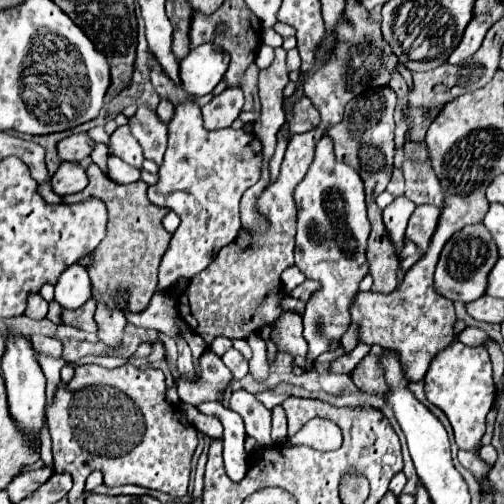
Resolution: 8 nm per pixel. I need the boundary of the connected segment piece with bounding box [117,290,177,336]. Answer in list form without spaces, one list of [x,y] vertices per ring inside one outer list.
[[[122,290],[122,293],[117,296],[117,300],[119,300],[125,316],[129,318],[129,322],[133,322],[137,326],[145,326],[145,328],[155,328],[169,336],[177,334],[177,324],[175,324],[177,306],[175,306],[175,300],[167,292],[155,293],[146,312],[140,313],[131,313],[126,309],[128,295],[127,290]]]

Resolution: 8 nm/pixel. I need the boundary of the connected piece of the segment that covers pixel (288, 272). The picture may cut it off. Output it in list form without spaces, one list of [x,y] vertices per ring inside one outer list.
[[[297,266],[289,267],[281,274],[282,286],[287,294],[290,294],[296,286],[305,280],[305,275],[297,268]]]

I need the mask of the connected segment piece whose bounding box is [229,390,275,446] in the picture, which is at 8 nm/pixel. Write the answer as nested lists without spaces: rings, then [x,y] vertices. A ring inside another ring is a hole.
[[[233,390],[229,398],[229,408],[243,416],[247,436],[255,438],[261,446],[275,444],[271,440],[271,412],[257,400],[255,394],[247,390]]]

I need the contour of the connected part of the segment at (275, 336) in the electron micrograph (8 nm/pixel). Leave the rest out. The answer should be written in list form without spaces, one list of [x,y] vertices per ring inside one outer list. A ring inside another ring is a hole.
[[[297,310],[283,312],[281,318],[273,324],[271,338],[269,338],[277,352],[287,352],[295,358],[295,364],[305,368],[305,354],[307,354],[307,342],[303,338],[303,324],[301,314]]]

